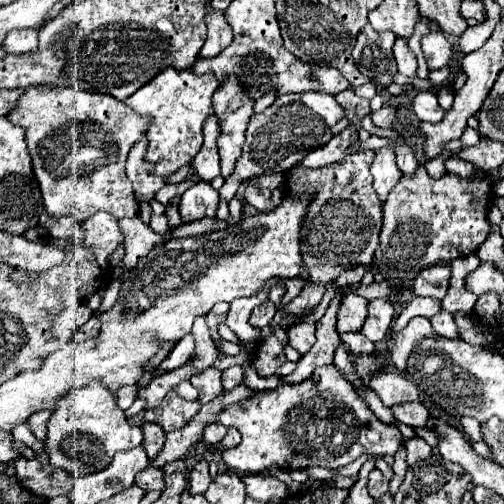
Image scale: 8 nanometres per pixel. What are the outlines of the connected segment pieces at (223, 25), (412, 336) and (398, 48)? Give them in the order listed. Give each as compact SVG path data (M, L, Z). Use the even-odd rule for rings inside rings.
M212 9L208 17L208 39L200 51L200 57L216 57L232 41L232 29L224 19L222 11Z
M415 317L400 331L392 333L394 345L392 345L392 361L398 367L398 371L406 371L406 361L410 351L424 339L424 337L436 337L436 331L432 329L430 320L425 317Z
M396 39L394 43L394 59L396 59L396 67L398 73L414 77L416 75L416 55L410 51L408 41L406 39Z

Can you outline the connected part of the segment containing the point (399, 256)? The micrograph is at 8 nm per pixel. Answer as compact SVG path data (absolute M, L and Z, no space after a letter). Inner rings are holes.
M424 165L416 169L416 173L402 175L402 179L396 183L396 187L390 191L386 203L384 203L384 225L380 233L380 245L374 253L378 271L384 275L386 281L392 285L412 285L414 277L432 265L438 263L450 263L452 259L466 257L470 253L476 253L476 249L484 243L484 239L490 233L490 221L488 211L492 207L490 201L494 201L494 185L488 181L486 175L474 175L474 177L458 177L456 173L446 173L440 179L432 179Z

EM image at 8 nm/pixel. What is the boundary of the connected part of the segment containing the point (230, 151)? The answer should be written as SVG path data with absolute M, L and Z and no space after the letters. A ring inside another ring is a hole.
M230 77L212 95L212 105L214 113L220 117L218 151L222 163L222 177L230 177L236 159L240 157L244 131L252 117L254 101L244 93L244 89L240 89L240 81L236 81L236 77Z

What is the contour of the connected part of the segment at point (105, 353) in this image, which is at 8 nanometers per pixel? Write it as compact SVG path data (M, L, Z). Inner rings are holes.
M288 195L272 213L256 213L236 227L218 229L206 237L186 237L186 239L172 239L162 247L152 249L146 257L142 257L132 271L130 279L122 283L122 291L114 309L100 317L102 331L96 339L74 343L72 347L72 365L74 373L82 373L82 377L102 381L116 391L122 385L136 385L142 377L142 365L150 361L150 357L158 351L160 339L176 343L184 335L190 333L192 323L196 317L206 315L216 303L226 301L232 303L238 297L256 295L272 277L292 279L300 273L302 257L300 257L300 225L304 221L304 213L312 195Z

